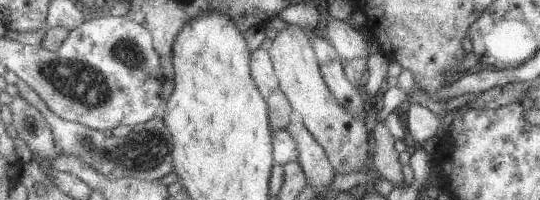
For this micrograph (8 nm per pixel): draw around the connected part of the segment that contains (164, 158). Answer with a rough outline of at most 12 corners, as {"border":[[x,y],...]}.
{"border":[[20,79],[59,153],[112,180],[151,182],[175,171],[163,114],[127,136],[65,120]]}

